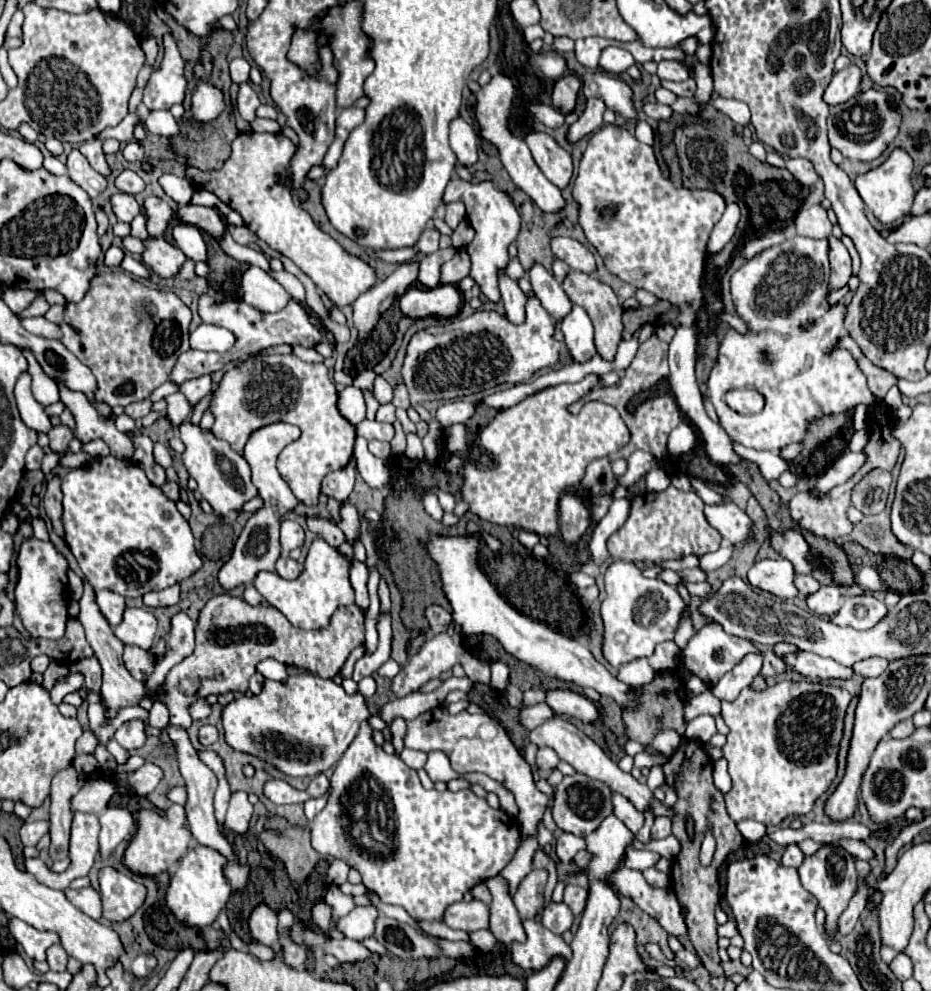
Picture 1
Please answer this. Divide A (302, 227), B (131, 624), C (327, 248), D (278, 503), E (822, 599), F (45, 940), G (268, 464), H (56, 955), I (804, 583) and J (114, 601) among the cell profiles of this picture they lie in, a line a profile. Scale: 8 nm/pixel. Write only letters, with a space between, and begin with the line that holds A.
A C
B
D G
E
F
H
I
J

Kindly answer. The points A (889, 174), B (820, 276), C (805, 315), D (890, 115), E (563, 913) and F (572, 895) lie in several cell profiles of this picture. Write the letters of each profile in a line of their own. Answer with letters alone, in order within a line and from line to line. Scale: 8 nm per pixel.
A
B C
D
E
F

